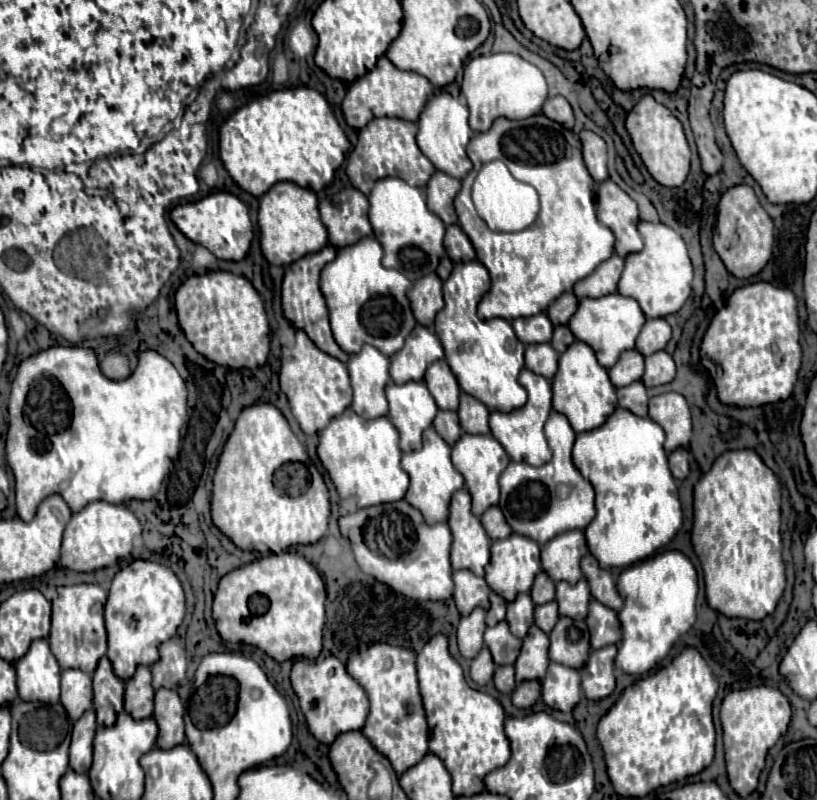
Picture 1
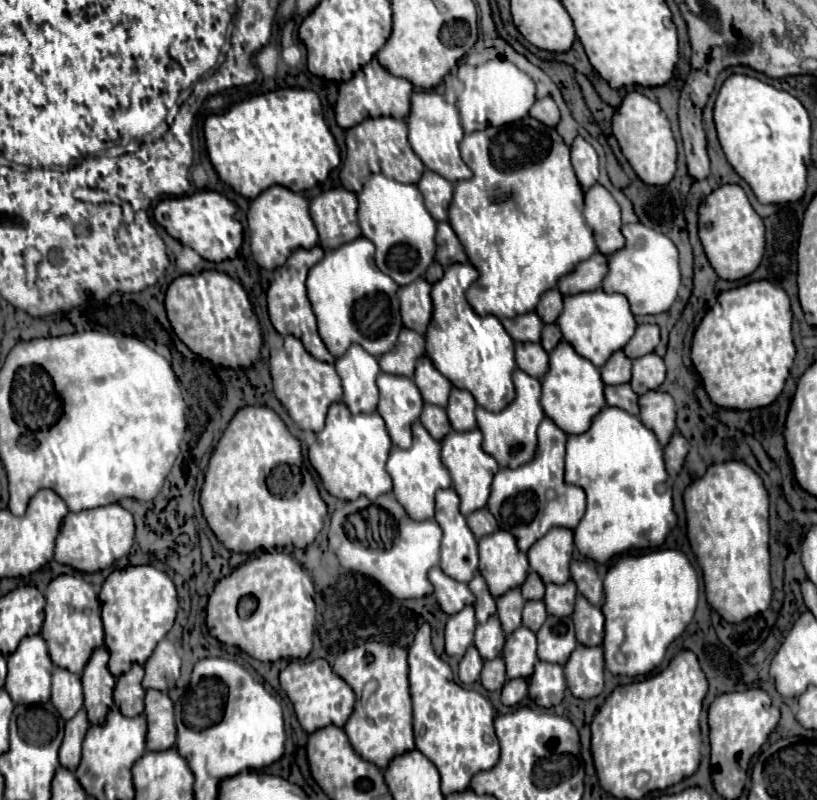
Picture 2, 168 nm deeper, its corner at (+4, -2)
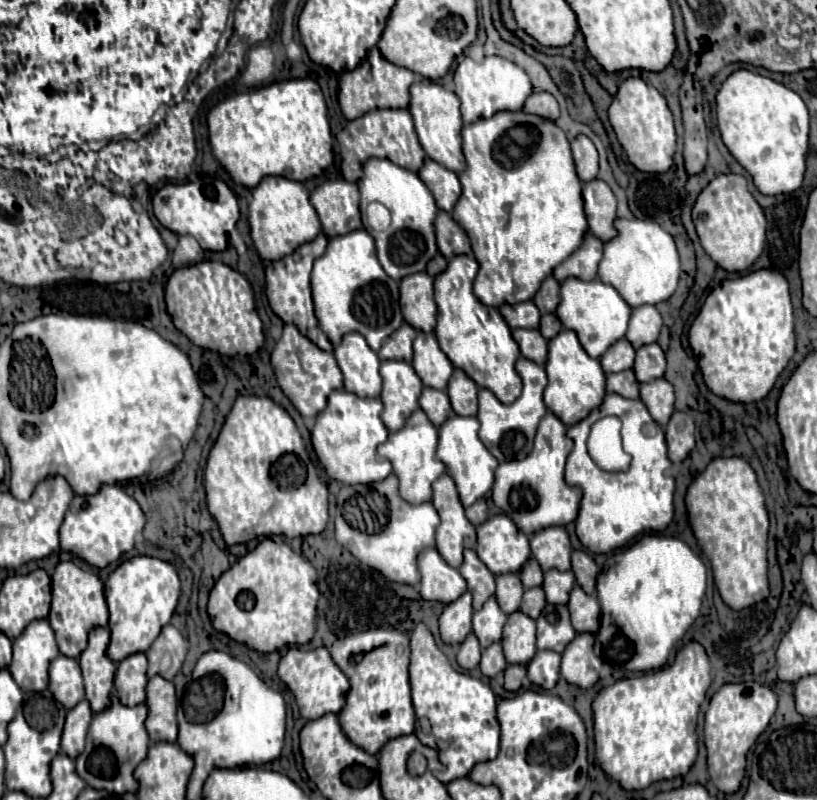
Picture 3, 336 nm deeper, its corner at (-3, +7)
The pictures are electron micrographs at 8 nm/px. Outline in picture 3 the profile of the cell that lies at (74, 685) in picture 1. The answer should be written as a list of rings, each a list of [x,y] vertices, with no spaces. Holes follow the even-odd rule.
[[[58,655],[56,659],[52,659],[48,671],[48,689],[52,691],[54,699],[66,709],[72,709],[78,701],[82,701],[84,681],[78,661],[66,655]]]

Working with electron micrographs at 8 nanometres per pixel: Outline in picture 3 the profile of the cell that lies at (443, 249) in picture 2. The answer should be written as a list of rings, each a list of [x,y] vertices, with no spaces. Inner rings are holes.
[[[446,211],[438,213],[438,219],[434,221],[434,231],[436,231],[436,239],[438,239],[438,251],[446,259],[452,259],[456,255],[472,255],[466,233],[450,217],[450,213],[446,213]]]

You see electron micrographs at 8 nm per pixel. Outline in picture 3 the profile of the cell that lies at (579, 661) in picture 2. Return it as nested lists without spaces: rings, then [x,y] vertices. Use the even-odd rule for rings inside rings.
[[[576,635],[574,643],[570,643],[570,647],[566,647],[566,651],[562,653],[560,675],[570,685],[588,689],[598,681],[598,673],[590,663],[590,657],[594,653],[592,645],[594,645],[592,635]]]

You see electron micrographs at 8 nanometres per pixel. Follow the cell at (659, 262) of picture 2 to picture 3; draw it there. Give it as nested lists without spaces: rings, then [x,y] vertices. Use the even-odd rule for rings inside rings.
[[[616,219],[614,227],[618,235],[604,243],[604,257],[602,263],[598,265],[600,281],[610,283],[622,295],[622,299],[626,299],[630,307],[640,307],[646,303],[656,305],[660,301],[666,301],[676,291],[678,277],[680,277],[680,259],[674,239],[658,223],[648,219]]]

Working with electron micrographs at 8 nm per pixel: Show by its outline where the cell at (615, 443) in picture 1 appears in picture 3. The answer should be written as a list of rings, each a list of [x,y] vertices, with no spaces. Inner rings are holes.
[[[606,393],[606,399],[586,419],[568,427],[566,433],[574,441],[574,449],[566,459],[564,479],[570,487],[582,491],[580,509],[576,517],[576,535],[580,543],[592,553],[608,553],[622,549],[634,541],[634,537],[648,531],[664,531],[674,517],[674,477],[670,473],[670,459],[666,453],[664,429],[650,417],[646,405],[640,399],[626,399],[622,395]],[[606,415],[616,415],[622,421],[624,451],[632,455],[632,465],[624,473],[602,471],[586,451],[586,437],[590,425]]]

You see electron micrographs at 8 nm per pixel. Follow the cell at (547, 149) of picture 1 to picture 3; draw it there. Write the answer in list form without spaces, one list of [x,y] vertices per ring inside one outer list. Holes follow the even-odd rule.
[[[502,111],[490,119],[462,127],[462,153],[466,159],[466,169],[458,175],[462,195],[452,215],[470,237],[474,257],[480,265],[474,279],[474,293],[490,307],[530,301],[552,269],[582,245],[584,233],[588,231],[582,181],[574,169],[570,143],[554,121],[524,111]]]

